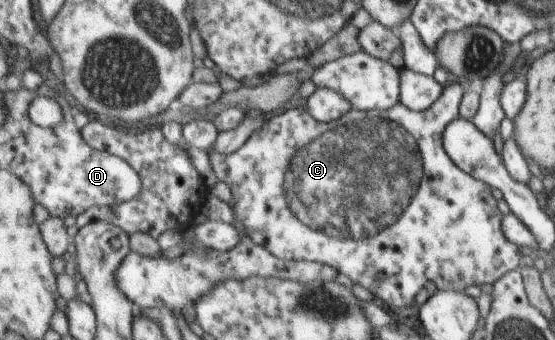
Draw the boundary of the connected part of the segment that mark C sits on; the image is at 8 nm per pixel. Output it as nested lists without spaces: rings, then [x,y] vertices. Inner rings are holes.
[[[449,80],[448,83],[445,84],[445,88],[443,94],[427,109],[424,111],[412,111],[406,104],[403,104],[399,101],[395,104],[394,107],[387,109],[386,111],[359,111],[359,110],[351,110],[349,114],[343,115],[339,120],[330,122],[330,123],[322,123],[319,122],[311,113],[308,107],[306,106],[305,110],[303,108],[292,108],[286,110],[282,114],[272,116],[265,124],[260,131],[255,132],[253,136],[236,152],[231,153],[230,155],[221,155],[219,152],[213,152],[216,148],[213,146],[208,148],[207,152],[211,154],[210,161],[212,162],[212,166],[214,168],[215,174],[217,174],[218,179],[220,181],[225,182],[231,187],[232,200],[235,204],[234,211],[236,212],[236,220],[240,220],[243,222],[245,226],[245,235],[249,235],[257,244],[263,245],[270,253],[273,253],[276,257],[279,257],[284,261],[316,261],[317,263],[321,263],[324,265],[332,266],[336,268],[340,273],[347,276],[353,283],[359,284],[364,288],[368,289],[373,296],[375,297],[377,302],[386,302],[391,308],[405,308],[405,306],[409,306],[411,304],[415,304],[415,296],[417,296],[417,292],[427,284],[427,282],[434,282],[439,291],[463,291],[465,288],[469,288],[471,284],[481,286],[481,284],[495,284],[499,279],[502,278],[503,275],[506,275],[508,272],[517,270],[517,264],[519,264],[519,252],[517,252],[517,247],[513,244],[513,250],[511,250],[511,242],[503,236],[502,228],[499,228],[499,220],[501,220],[501,214],[499,214],[499,206],[497,206],[497,201],[495,200],[495,196],[493,196],[493,187],[490,184],[487,184],[484,180],[479,179],[478,177],[474,177],[471,173],[465,172],[462,168],[458,167],[458,164],[455,164],[455,161],[449,156],[449,153],[445,150],[443,135],[446,131],[446,128],[450,126],[451,123],[454,122],[455,119],[460,117],[460,106],[462,100],[465,96],[465,88],[467,86],[471,86],[471,82],[466,80],[465,82],[458,82],[457,80]],[[291,208],[295,208],[295,212],[299,212],[299,216],[303,216],[303,220],[307,222],[307,224],[303,224],[303,220],[299,220],[293,212],[291,212]]]

